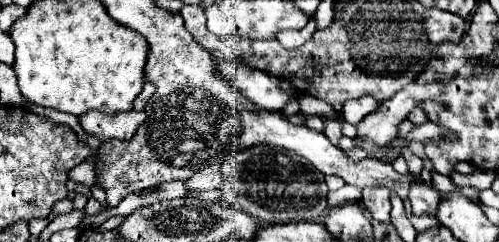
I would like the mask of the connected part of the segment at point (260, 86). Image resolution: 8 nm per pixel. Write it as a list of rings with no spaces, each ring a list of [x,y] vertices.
[[[217,59],[217,67],[231,77],[233,81],[237,81],[243,89],[243,95],[257,103],[263,109],[273,109],[273,111],[281,111],[293,97],[273,79],[269,79],[263,71],[259,69],[251,69],[249,65],[231,65],[227,61]]]

